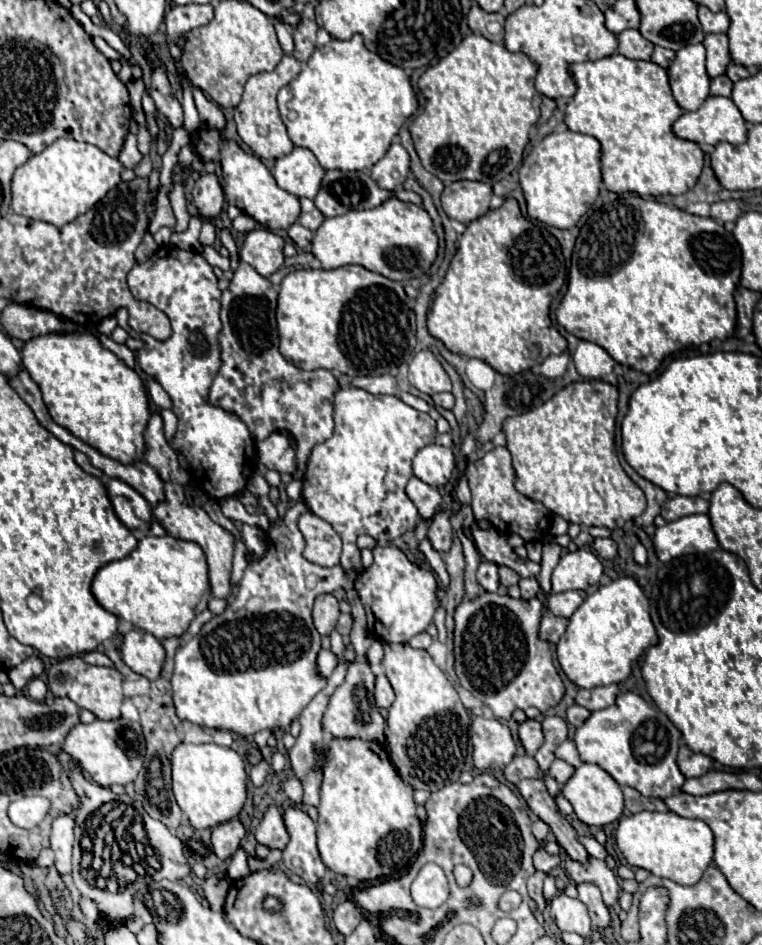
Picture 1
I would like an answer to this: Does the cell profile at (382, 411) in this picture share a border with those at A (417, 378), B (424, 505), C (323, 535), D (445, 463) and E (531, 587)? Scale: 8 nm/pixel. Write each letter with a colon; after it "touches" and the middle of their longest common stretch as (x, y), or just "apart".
A: apart
B: touches (409, 497)
C: touches (333, 529)
D: touches (416, 453)
E: apart

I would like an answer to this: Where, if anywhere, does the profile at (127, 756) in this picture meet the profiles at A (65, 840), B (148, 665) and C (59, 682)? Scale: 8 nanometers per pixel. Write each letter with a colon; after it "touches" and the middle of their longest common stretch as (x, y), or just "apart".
A: apart
B: apart
C: touches (108, 719)

